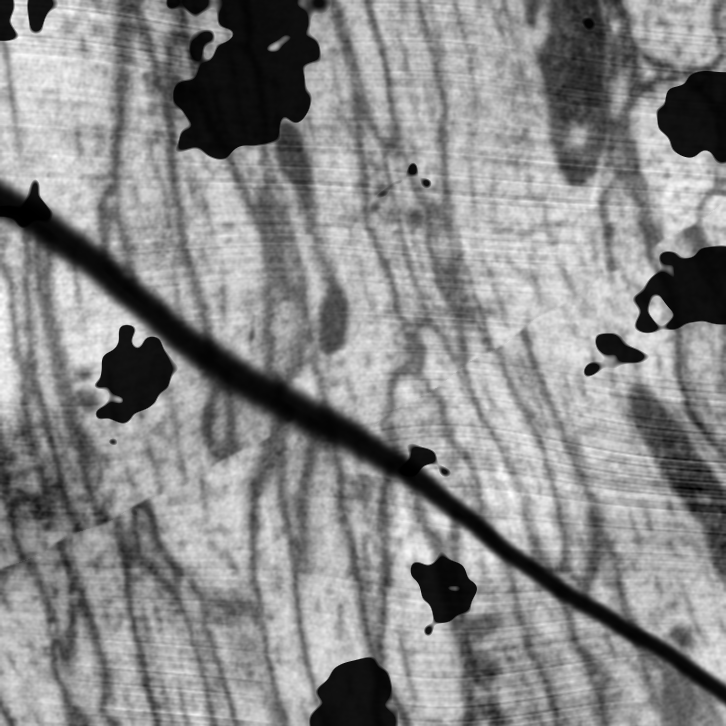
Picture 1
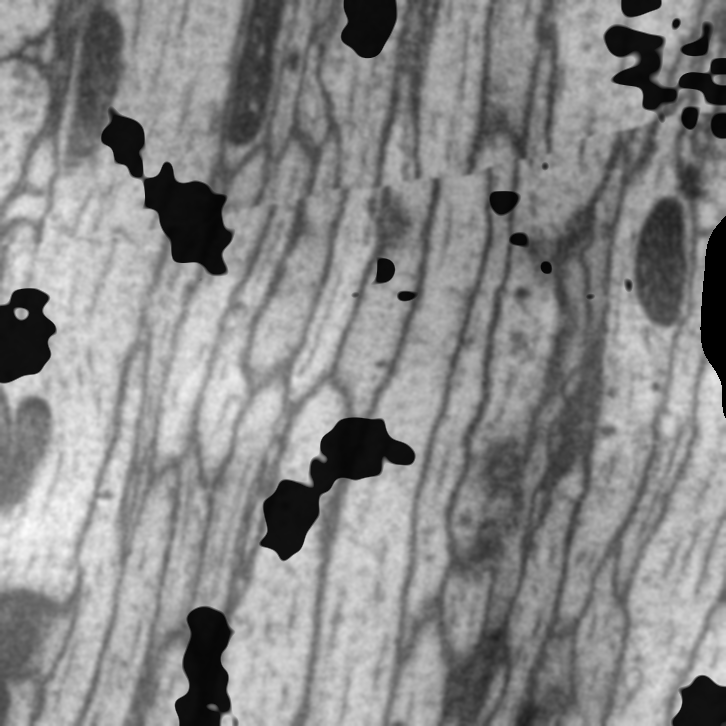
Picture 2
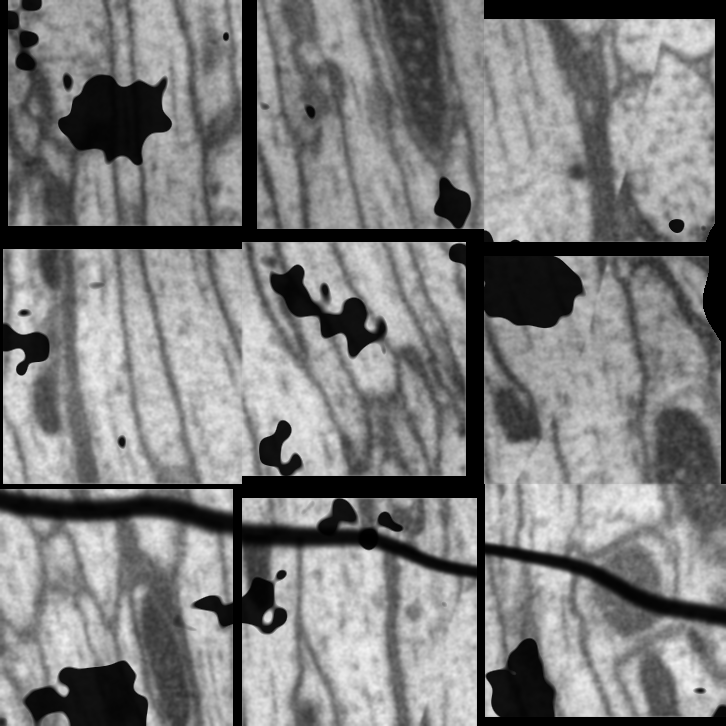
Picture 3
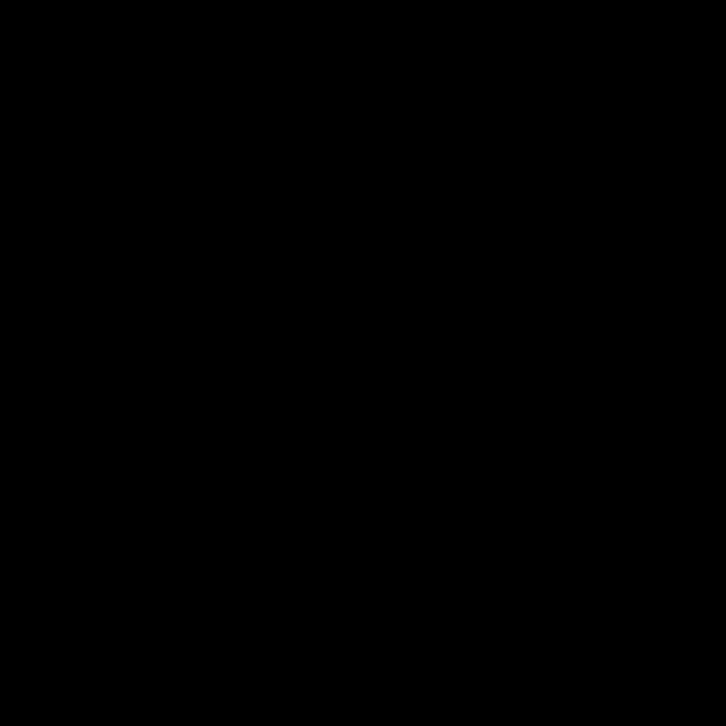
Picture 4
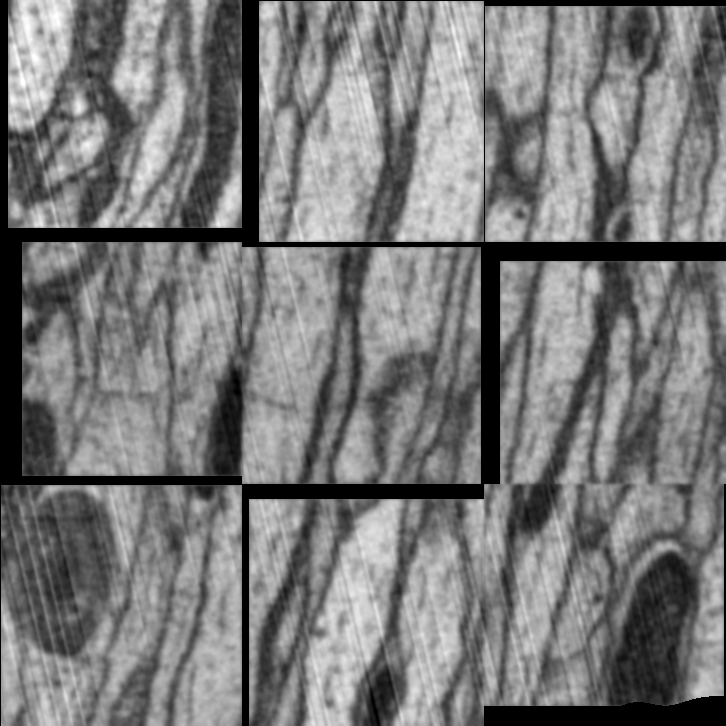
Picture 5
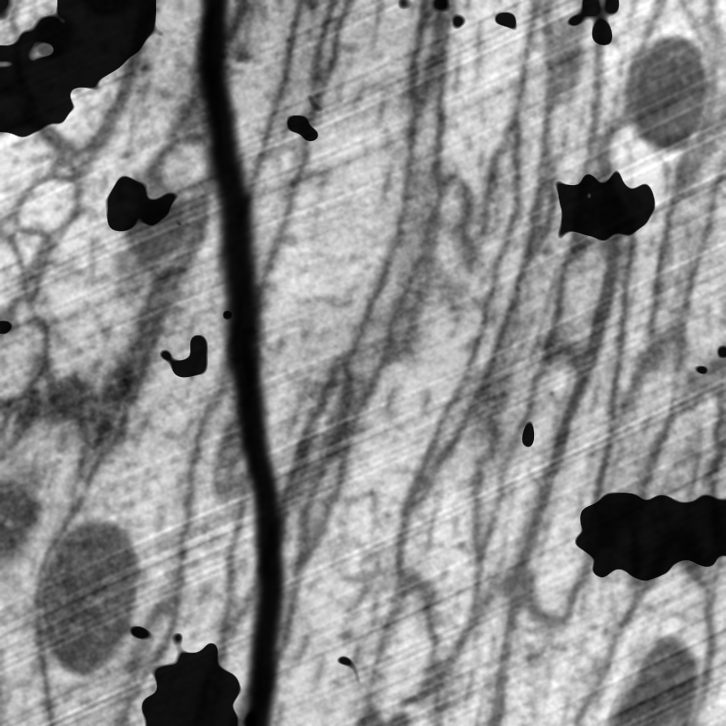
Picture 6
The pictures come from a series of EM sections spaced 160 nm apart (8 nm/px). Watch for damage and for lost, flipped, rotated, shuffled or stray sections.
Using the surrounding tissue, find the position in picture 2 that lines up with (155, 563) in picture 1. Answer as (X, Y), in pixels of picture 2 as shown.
(523, 600)

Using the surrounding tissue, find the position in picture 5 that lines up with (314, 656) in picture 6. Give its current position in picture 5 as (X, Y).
(343, 629)

